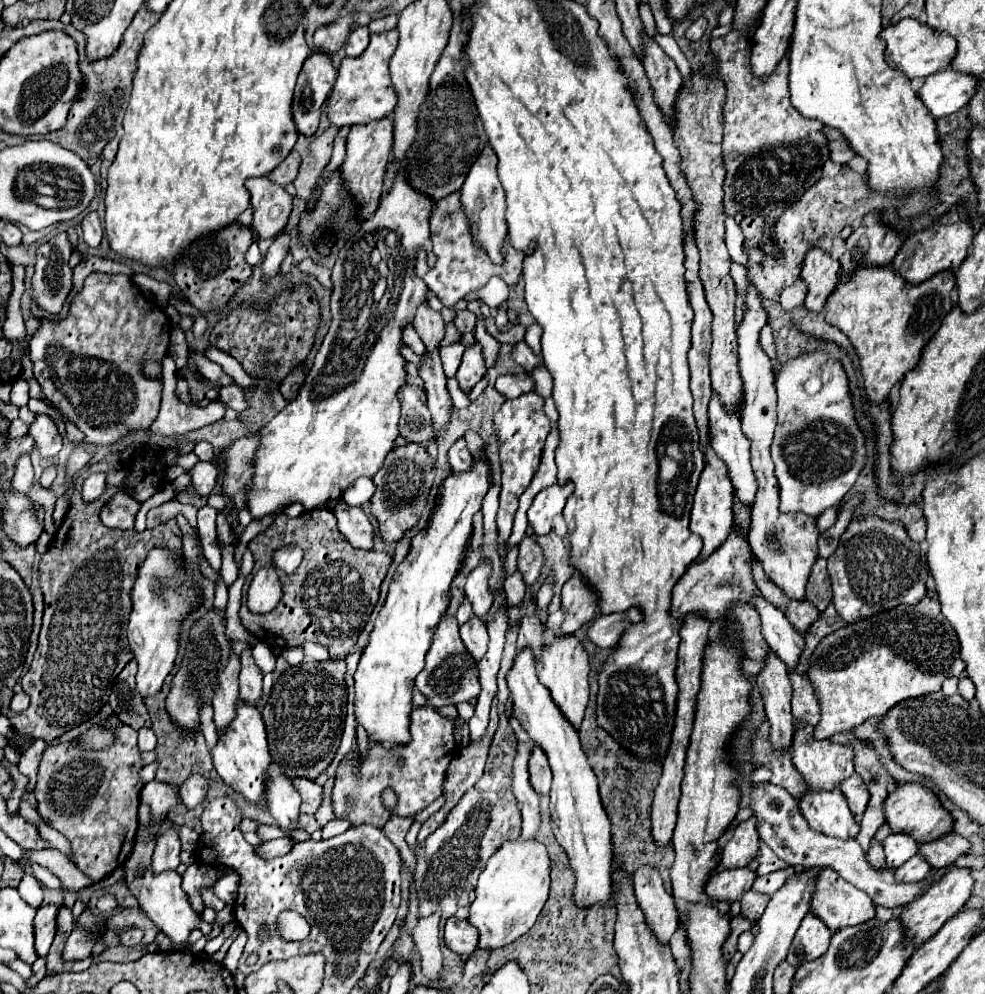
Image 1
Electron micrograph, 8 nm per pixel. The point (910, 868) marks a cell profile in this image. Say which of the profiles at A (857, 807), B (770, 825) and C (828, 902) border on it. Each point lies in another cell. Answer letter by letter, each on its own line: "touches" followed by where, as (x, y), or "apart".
A: apart
B: touches (904, 882)
C: apart

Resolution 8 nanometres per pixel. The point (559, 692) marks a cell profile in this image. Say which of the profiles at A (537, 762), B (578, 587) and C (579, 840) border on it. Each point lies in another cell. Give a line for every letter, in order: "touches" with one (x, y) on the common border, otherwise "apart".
A: apart
B: touches (564, 634)
C: touches (552, 698)

